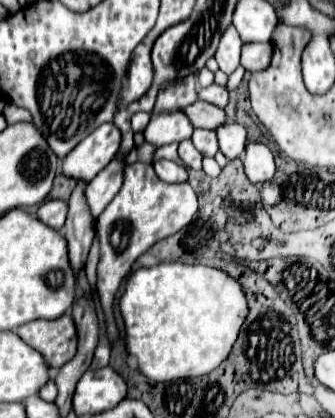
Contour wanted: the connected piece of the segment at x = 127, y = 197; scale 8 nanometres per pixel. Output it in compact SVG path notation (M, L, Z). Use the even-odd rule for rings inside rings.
M134 162L124 170L124 184L120 192L114 196L112 204L98 216L96 228L100 234L100 262L98 262L98 292L100 304L104 310L106 336L110 346L120 338L118 324L114 318L114 298L122 282L130 276L132 264L156 242L176 234L184 226L190 224L198 210L196 192L188 182L168 184L160 180L152 168L152 164Z

